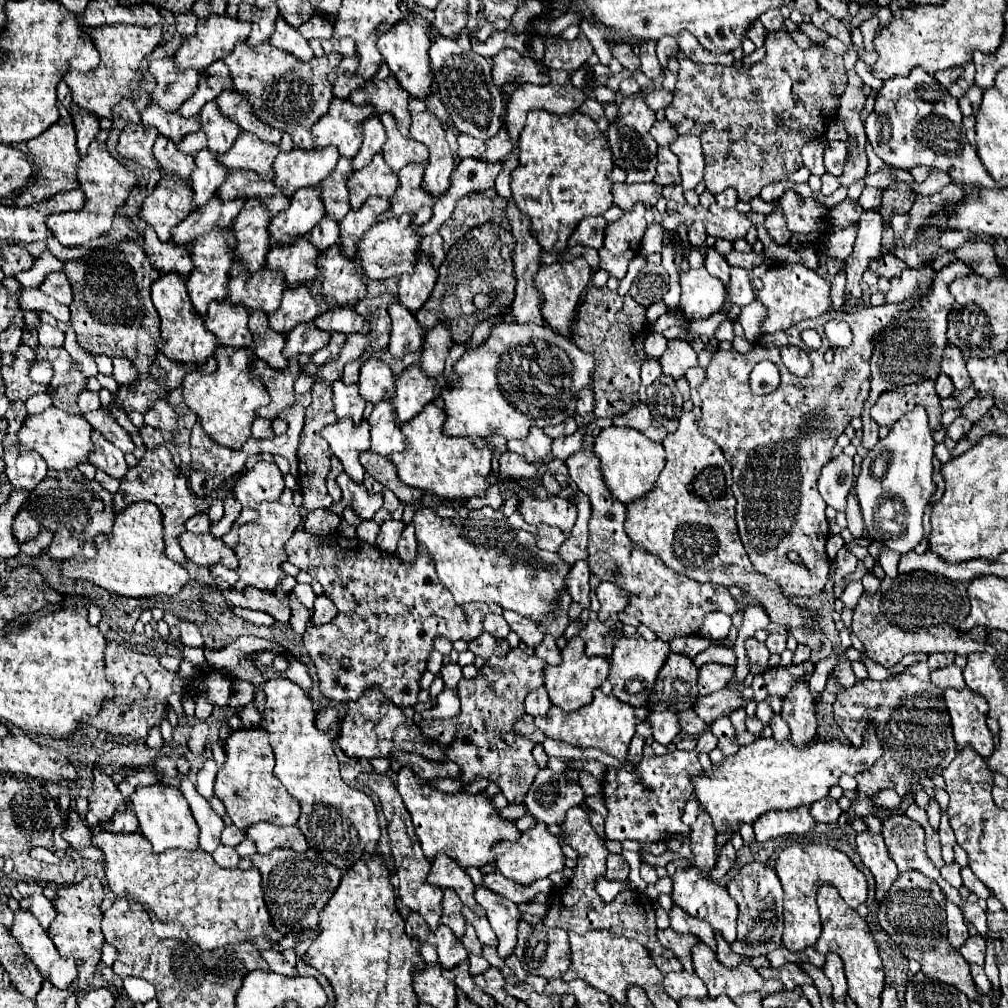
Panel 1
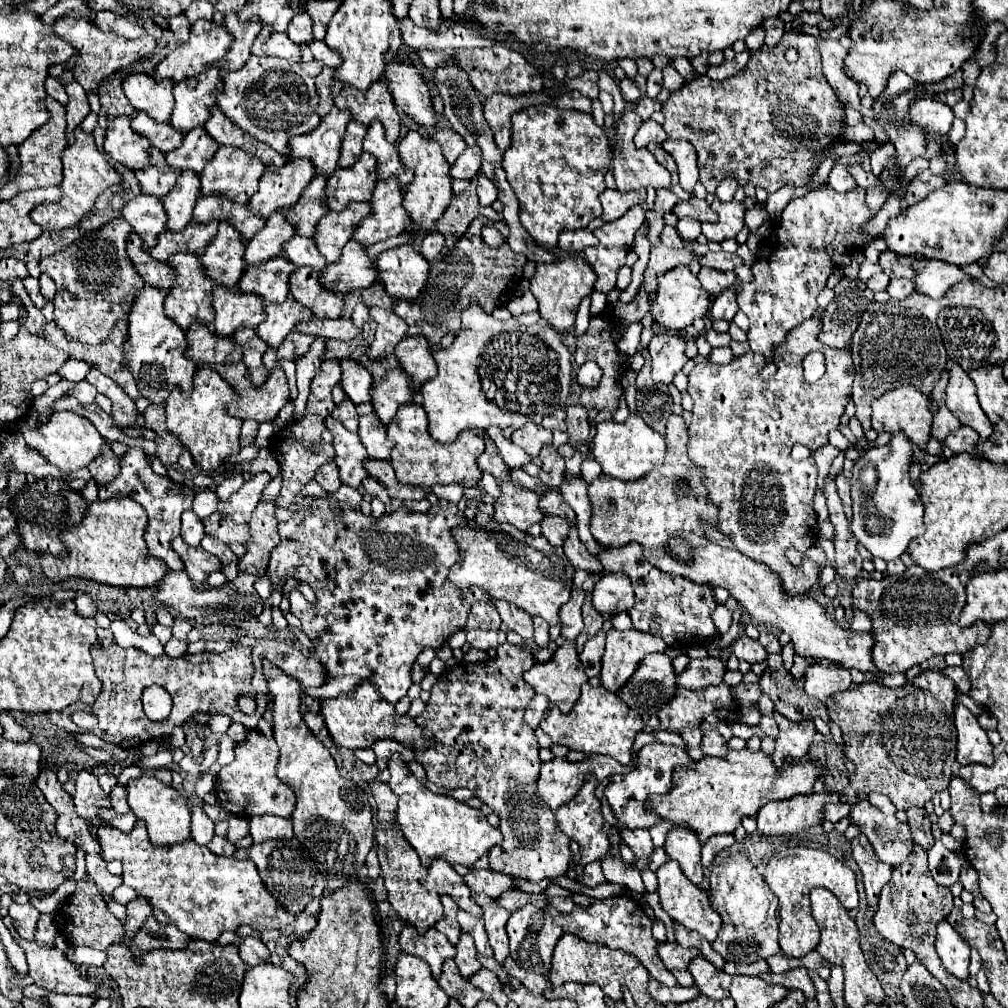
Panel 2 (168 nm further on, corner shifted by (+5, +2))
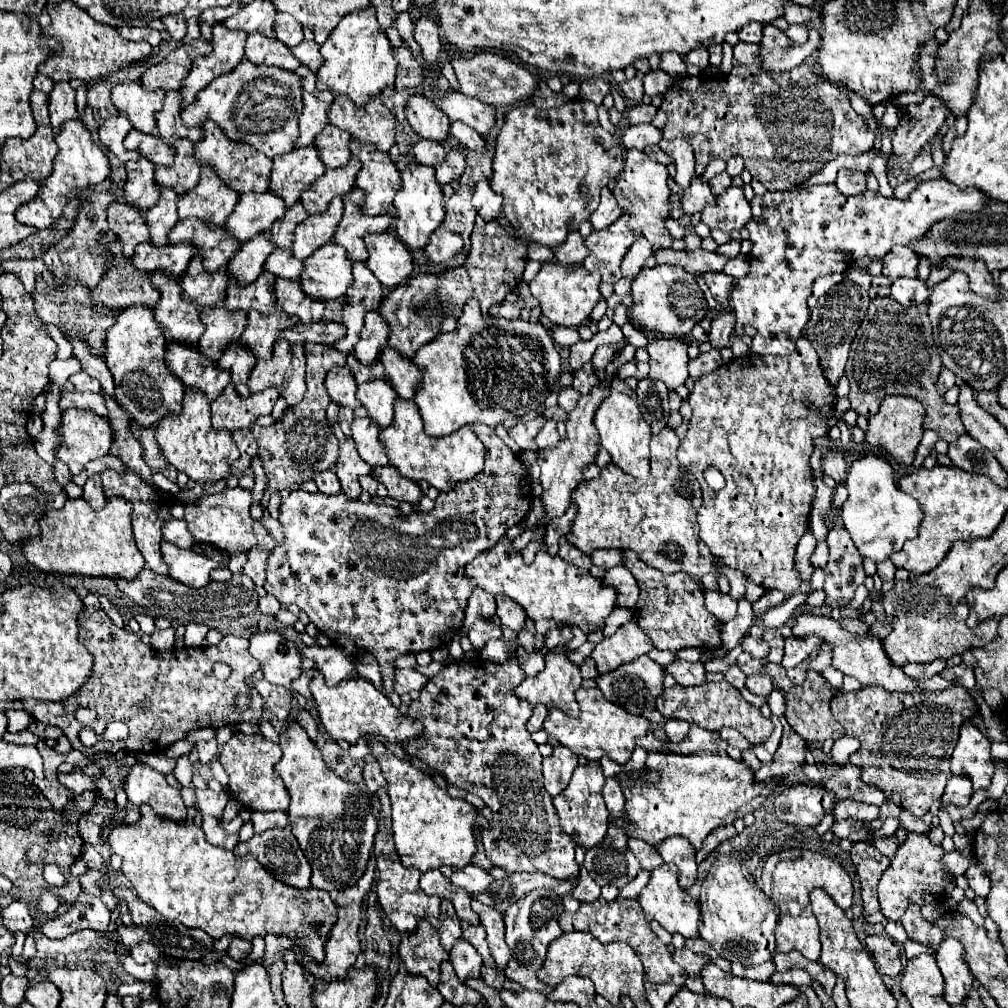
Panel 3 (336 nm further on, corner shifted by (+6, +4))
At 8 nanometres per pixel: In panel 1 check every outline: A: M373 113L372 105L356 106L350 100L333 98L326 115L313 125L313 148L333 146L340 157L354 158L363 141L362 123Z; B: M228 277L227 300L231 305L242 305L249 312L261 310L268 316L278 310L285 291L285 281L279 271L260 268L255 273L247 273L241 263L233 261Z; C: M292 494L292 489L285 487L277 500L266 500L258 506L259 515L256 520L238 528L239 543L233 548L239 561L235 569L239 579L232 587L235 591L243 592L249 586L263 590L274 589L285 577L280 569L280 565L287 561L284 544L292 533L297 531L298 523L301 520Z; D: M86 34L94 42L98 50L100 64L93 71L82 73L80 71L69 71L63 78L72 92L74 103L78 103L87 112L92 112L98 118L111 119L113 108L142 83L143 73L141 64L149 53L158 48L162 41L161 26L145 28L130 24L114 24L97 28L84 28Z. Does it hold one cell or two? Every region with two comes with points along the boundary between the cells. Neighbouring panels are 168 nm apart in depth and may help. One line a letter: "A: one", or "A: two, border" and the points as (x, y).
A: one
B: one
C: one
D: one

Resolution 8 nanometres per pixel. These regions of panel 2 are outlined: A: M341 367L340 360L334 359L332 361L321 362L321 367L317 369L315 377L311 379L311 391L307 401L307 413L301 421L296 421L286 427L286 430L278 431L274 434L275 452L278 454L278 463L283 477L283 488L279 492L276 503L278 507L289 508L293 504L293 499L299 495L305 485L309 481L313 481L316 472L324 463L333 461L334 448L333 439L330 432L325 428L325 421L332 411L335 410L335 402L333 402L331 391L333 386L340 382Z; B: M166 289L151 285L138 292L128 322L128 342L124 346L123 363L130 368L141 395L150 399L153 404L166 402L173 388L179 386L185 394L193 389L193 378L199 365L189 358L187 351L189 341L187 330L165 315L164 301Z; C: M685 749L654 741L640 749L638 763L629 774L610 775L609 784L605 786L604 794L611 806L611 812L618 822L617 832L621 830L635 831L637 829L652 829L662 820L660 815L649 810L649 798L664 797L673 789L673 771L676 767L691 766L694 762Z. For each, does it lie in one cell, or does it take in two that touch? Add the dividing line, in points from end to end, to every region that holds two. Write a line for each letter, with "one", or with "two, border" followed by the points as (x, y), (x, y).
A: one
B: one
C: one

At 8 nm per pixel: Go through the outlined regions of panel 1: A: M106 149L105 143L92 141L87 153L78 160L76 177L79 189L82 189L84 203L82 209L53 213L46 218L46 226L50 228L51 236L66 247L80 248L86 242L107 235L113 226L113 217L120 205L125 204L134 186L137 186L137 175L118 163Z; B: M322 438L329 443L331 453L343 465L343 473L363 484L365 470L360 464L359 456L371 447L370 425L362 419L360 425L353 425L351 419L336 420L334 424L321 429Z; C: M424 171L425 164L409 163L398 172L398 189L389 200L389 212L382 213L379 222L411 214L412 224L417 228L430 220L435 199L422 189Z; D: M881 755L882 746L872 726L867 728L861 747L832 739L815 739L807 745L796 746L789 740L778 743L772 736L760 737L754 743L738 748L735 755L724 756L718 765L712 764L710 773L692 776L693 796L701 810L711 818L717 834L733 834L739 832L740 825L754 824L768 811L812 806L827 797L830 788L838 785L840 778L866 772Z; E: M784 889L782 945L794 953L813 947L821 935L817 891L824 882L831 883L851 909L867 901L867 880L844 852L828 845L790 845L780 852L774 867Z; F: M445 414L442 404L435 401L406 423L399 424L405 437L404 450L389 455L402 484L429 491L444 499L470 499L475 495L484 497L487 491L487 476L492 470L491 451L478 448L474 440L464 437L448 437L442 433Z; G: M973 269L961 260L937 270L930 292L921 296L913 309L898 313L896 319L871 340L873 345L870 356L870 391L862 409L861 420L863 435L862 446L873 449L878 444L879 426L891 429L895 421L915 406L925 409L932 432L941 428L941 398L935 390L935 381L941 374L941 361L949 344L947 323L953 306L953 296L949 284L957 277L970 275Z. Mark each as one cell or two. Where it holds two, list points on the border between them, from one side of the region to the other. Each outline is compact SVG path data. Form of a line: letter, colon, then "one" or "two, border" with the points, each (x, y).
A: one
B: one
C: one
D: one
E: one
F: one
G: two, border (934, 382), (927, 379), (886, 390), (874, 402), (870, 410), (871, 419), (878, 426)

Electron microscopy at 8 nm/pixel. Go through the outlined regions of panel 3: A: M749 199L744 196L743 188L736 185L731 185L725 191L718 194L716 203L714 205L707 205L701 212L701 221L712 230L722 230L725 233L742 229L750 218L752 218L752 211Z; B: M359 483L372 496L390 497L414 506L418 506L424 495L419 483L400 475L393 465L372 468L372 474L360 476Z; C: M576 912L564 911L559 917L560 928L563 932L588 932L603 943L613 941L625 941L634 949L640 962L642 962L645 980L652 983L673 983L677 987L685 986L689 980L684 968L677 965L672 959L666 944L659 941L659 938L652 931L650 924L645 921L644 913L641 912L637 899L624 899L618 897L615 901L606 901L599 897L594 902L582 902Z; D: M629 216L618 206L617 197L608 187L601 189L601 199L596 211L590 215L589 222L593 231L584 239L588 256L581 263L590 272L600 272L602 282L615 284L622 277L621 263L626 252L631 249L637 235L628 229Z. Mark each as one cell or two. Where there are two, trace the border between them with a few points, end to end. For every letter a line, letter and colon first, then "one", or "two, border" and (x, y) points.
A: one
B: two, border (370, 474), (384, 487), (387, 496)
C: one
D: two, border (624, 214), (604, 228), (594, 230)

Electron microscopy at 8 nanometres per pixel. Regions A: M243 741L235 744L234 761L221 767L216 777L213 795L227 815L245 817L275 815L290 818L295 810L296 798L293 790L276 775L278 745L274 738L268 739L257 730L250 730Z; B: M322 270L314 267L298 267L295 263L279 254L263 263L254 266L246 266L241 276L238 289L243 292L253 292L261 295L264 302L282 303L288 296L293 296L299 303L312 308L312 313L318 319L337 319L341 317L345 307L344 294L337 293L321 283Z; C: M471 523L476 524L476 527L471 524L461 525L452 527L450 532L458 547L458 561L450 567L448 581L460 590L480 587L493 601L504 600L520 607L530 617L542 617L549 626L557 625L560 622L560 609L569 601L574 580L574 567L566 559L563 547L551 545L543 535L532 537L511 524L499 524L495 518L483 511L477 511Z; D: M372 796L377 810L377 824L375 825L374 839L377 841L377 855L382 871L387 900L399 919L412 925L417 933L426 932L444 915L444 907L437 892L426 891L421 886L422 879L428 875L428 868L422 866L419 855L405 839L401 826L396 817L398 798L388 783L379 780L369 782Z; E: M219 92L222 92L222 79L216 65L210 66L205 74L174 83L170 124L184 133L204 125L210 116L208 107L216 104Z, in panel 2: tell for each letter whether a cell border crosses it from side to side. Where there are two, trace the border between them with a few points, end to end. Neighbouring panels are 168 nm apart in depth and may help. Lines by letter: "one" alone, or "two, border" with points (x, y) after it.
A: one
B: two, border (298, 268), (288, 279), (290, 295)
C: one
D: one
E: one

